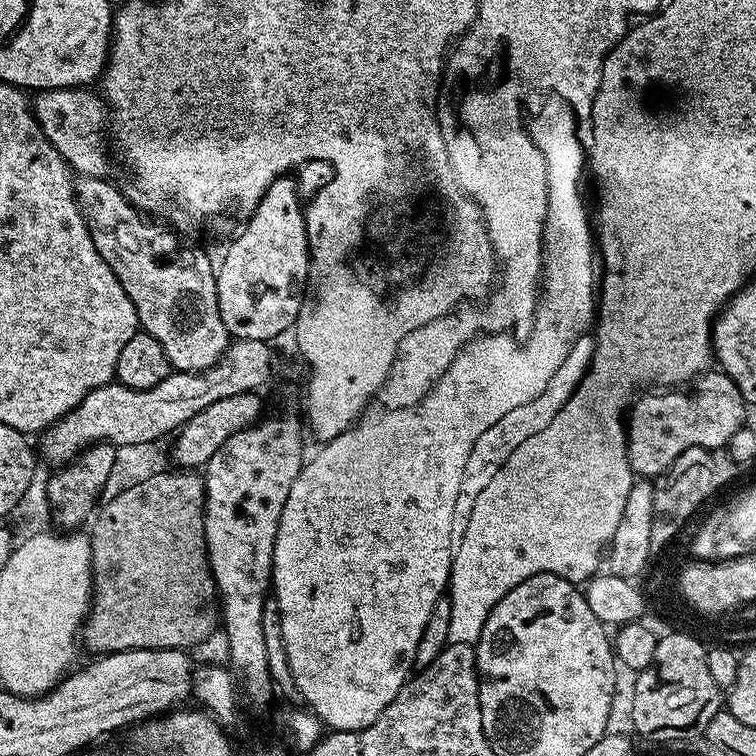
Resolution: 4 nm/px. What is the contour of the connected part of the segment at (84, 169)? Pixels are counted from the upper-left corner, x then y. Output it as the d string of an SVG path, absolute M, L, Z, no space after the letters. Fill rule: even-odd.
M87 87L45 88L34 96L36 121L46 138L68 161L69 169L81 176L107 177L108 148L106 143L106 104ZM104 140L105 144L104 145Z

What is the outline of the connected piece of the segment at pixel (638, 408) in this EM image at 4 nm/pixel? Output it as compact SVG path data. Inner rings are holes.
M719 370L703 373L687 390L652 390L637 395L626 416L628 465L637 477L659 478L686 450L723 449L734 430L745 427L745 411L744 395L734 381Z

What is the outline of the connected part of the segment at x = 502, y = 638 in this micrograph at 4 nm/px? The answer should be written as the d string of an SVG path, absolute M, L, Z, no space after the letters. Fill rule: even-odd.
M543 572L534 574L534 578L526 578L526 582L518 582L518 586L514 586L514 590L510 590L510 594L506 594L506 598L499 600L490 610L486 618L486 626L482 626L480 640L474 647L476 649L476 671L483 681L480 685L482 716L536 716L536 708L540 708L540 716L548 716L548 712L544 712L544 704L548 704L548 692L560 692L560 696L564 696L564 700L560 700L560 708L556 708L556 716L560 716L560 712L568 716L568 708L572 708L572 716L576 716L576 712L580 712L580 708L588 704L584 696L592 696L592 704L596 704L596 692L600 692L600 704L604 704L604 708L614 708L614 697L608 693L608 684L618 684L618 680L608 680L608 676L618 676L618 661L609 629L596 617L594 610L590 610L583 591L566 578Z

